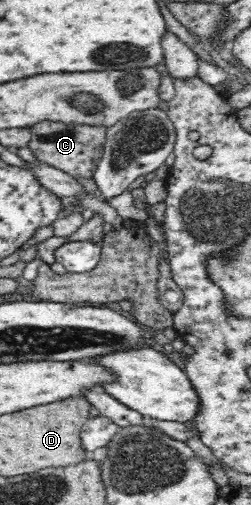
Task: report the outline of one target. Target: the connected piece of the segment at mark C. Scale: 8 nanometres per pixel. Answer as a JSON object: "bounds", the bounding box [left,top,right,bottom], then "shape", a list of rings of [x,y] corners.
{"bounds":[28,120,107,180],"shape":[[[43,120],[28,128],[32,135],[28,147],[39,161],[58,171],[63,171],[75,180],[93,178],[100,163],[107,126]]]}

